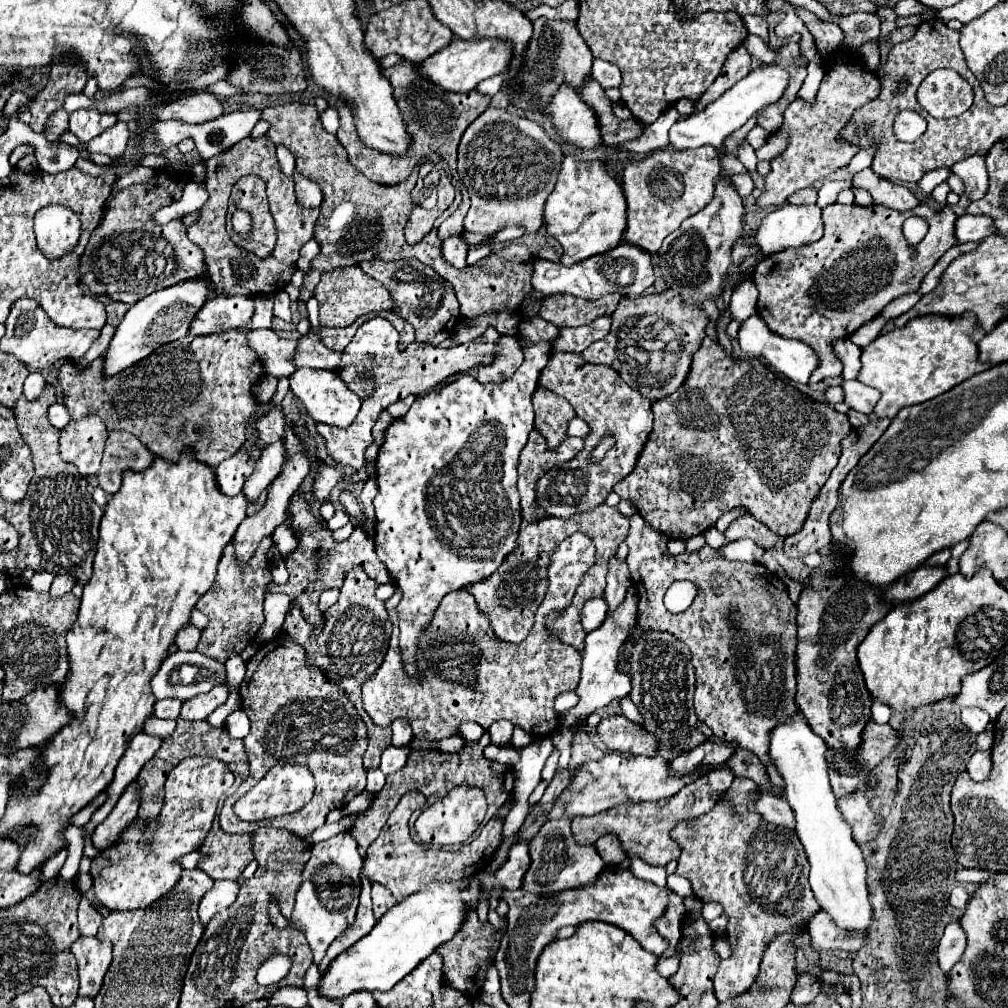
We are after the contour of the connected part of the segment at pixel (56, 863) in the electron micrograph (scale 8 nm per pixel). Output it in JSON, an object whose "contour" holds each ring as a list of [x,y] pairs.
{"contour":[[[66,849],[60,850],[56,856],[50,858],[43,864],[41,868],[40,881],[44,883],[48,880],[54,878],[54,876],[58,876],[65,860],[66,860],[67,852]]]}

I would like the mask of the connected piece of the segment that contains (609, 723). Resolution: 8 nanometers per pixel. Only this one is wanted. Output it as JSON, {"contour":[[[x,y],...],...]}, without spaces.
{"contour":[[[610,716],[598,724],[598,738],[614,752],[656,756],[660,742],[648,734],[644,728],[630,722],[626,716]]]}

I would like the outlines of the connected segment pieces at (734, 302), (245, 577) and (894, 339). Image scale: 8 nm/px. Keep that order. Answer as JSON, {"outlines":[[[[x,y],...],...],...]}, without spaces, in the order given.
{"outlines":[[[[746,278],[733,292],[730,309],[734,320],[740,322],[757,313],[758,290],[752,278]]],[[[264,538],[258,544],[254,556],[242,566],[236,560],[232,540],[224,548],[220,564],[218,564],[216,580],[214,580],[212,588],[196,604],[196,610],[206,614],[208,620],[210,620],[208,628],[202,632],[198,652],[202,652],[206,656],[212,656],[214,660],[224,662],[226,656],[230,656],[230,652],[240,654],[256,638],[256,632],[264,622],[264,608],[262,608],[264,590],[268,588],[268,584],[272,584],[270,566],[268,566],[268,560],[266,560],[266,552],[268,552],[270,544],[272,544],[272,538]]],[[[970,312],[956,318],[928,314],[910,320],[900,330],[896,328],[878,336],[862,350],[862,370],[858,376],[862,384],[882,392],[874,414],[880,418],[894,418],[900,408],[932,400],[966,378],[990,368],[988,362],[978,360],[978,340],[982,336],[984,330],[976,328],[976,316]]]]}

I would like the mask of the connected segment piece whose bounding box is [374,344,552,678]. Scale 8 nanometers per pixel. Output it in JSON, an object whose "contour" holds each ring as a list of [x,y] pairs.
{"contour":[[[548,344],[524,346],[524,362],[504,386],[480,384],[476,378],[462,374],[450,386],[434,388],[416,396],[404,418],[396,418],[384,432],[384,444],[376,458],[376,554],[384,562],[392,582],[404,592],[398,604],[400,646],[406,672],[418,678],[414,656],[418,652],[418,636],[430,624],[440,600],[454,590],[482,582],[502,566],[506,556],[518,546],[518,530],[522,524],[518,502],[518,456],[526,446],[528,434],[534,430],[532,394],[538,376],[548,362],[552,348]]]}

